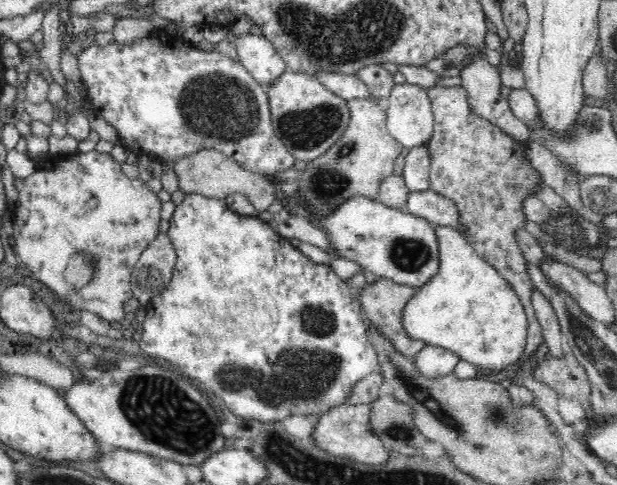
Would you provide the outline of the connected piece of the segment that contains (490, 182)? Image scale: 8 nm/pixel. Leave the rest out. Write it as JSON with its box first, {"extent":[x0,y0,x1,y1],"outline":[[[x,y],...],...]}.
{"extent":[425,86,544,356],"outline":[[[432,86],[427,89],[433,113],[432,137],[425,143],[429,151],[432,163],[430,163],[429,178],[430,187],[436,193],[451,199],[457,207],[459,219],[465,225],[465,230],[461,233],[477,251],[480,257],[484,258],[490,265],[494,266],[498,273],[509,281],[518,294],[526,318],[528,319],[528,331],[526,331],[526,347],[524,354],[535,356],[538,348],[544,344],[542,328],[535,315],[532,306],[532,289],[535,285],[528,274],[528,260],[518,248],[516,240],[516,229],[522,229],[526,225],[526,214],[522,210],[524,199],[536,191],[540,181],[538,170],[534,170],[528,158],[526,158],[526,146],[524,142],[514,140],[512,136],[502,132],[498,126],[488,123],[488,120],[479,119],[472,115],[472,110],[468,107],[467,95],[464,87],[460,86]]]}

